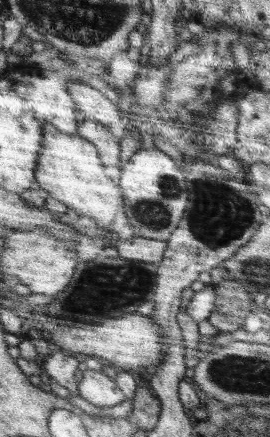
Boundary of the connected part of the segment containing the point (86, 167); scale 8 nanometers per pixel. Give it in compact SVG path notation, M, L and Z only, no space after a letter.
M45 126L43 130L47 130L47 142L44 142L40 153L36 186L46 190L52 198L59 200L79 216L95 220L102 228L117 226L117 214L125 214L126 196L120 186L103 174L104 165L93 143L79 136L61 134L53 126Z

